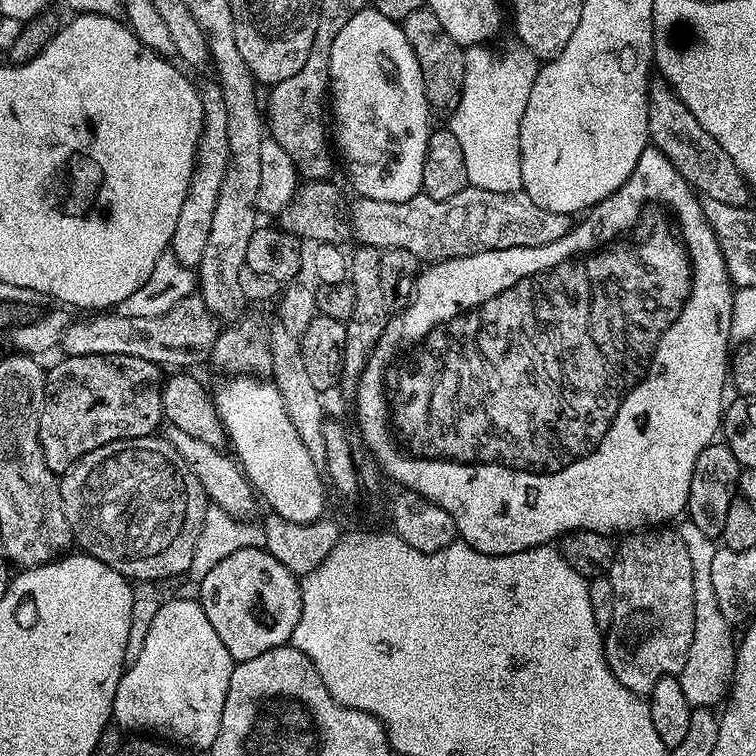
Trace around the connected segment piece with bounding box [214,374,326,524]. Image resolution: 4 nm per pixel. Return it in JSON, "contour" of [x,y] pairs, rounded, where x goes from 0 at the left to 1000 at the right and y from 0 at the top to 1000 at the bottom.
{"contour":[[[332,495],[302,500],[302,504],[283,519],[283,528],[291,557],[296,561],[300,586],[304,593],[307,587],[306,597],[311,607],[321,619],[328,636],[333,639],[335,647],[347,657],[348,665],[351,661],[360,671],[356,673],[364,681],[378,685],[384,690],[413,693],[425,687],[430,681],[429,643],[431,646],[425,615],[415,606],[410,606],[410,595],[399,590],[399,579],[394,579],[394,569],[389,569],[389,558],[384,558],[384,548],[378,548],[378,532],[373,529],[373,521],[364,507]]]}

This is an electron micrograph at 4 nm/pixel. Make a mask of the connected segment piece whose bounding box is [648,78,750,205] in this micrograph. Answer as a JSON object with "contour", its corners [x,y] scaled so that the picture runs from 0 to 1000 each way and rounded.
{"contour":[[[877,103],[864,104],[857,114],[857,183],[861,194],[881,204],[892,225],[897,225],[897,230],[902,230],[907,242],[927,261],[962,270],[991,269],[992,245],[976,220],[971,220],[950,188],[944,188],[944,183],[929,172],[923,156],[913,151],[910,142],[889,120],[888,111]]]}

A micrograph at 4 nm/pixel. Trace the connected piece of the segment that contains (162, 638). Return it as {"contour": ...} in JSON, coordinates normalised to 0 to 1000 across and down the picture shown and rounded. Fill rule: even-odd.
{"contour":[[[254,792],[213,798],[209,812],[204,812],[204,823],[198,823],[188,865],[183,865],[179,876],[165,882],[164,894],[156,902],[148,952],[164,966],[187,963],[190,967],[187,970],[190,971],[213,968],[217,972],[213,975],[226,976],[229,980],[239,979],[233,980],[239,985],[250,984],[254,989],[278,992],[294,960],[294,939],[299,934],[299,915],[304,913],[308,882],[310,874],[303,860],[294,852],[294,845],[279,828],[263,796]]]}

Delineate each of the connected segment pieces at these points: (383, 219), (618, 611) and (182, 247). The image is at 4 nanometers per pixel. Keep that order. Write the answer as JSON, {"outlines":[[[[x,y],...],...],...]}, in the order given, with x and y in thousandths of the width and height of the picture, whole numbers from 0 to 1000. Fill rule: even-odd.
{"outlines":[[[[623,246],[614,249],[601,262],[575,265],[560,257],[542,262],[537,267],[516,267],[515,265],[467,263],[466,286],[463,280],[463,307],[472,312],[476,323],[487,323],[492,328],[525,328],[542,331],[557,347],[575,347],[611,341],[622,336],[632,336],[643,331],[669,331],[671,328],[710,328],[722,325],[738,315],[747,312],[757,303],[759,291],[753,282],[717,278],[692,253],[655,254]]],[[[843,701],[827,708],[815,725],[815,738],[802,763],[811,772],[812,815],[798,843],[804,885],[823,907],[856,922],[877,894],[894,894],[907,878],[918,847],[918,779],[913,737],[893,702]]],[[[290,110],[269,112],[265,116],[270,165],[259,200],[259,220],[254,226],[254,239],[246,262],[235,278],[235,294],[230,299],[225,331],[243,351],[258,356],[267,347],[267,331],[278,311],[278,298],[283,294],[283,272],[288,272],[288,254],[294,251],[294,238],[299,235],[299,214],[304,214],[304,181],[299,161],[299,135],[294,130]]]]}

